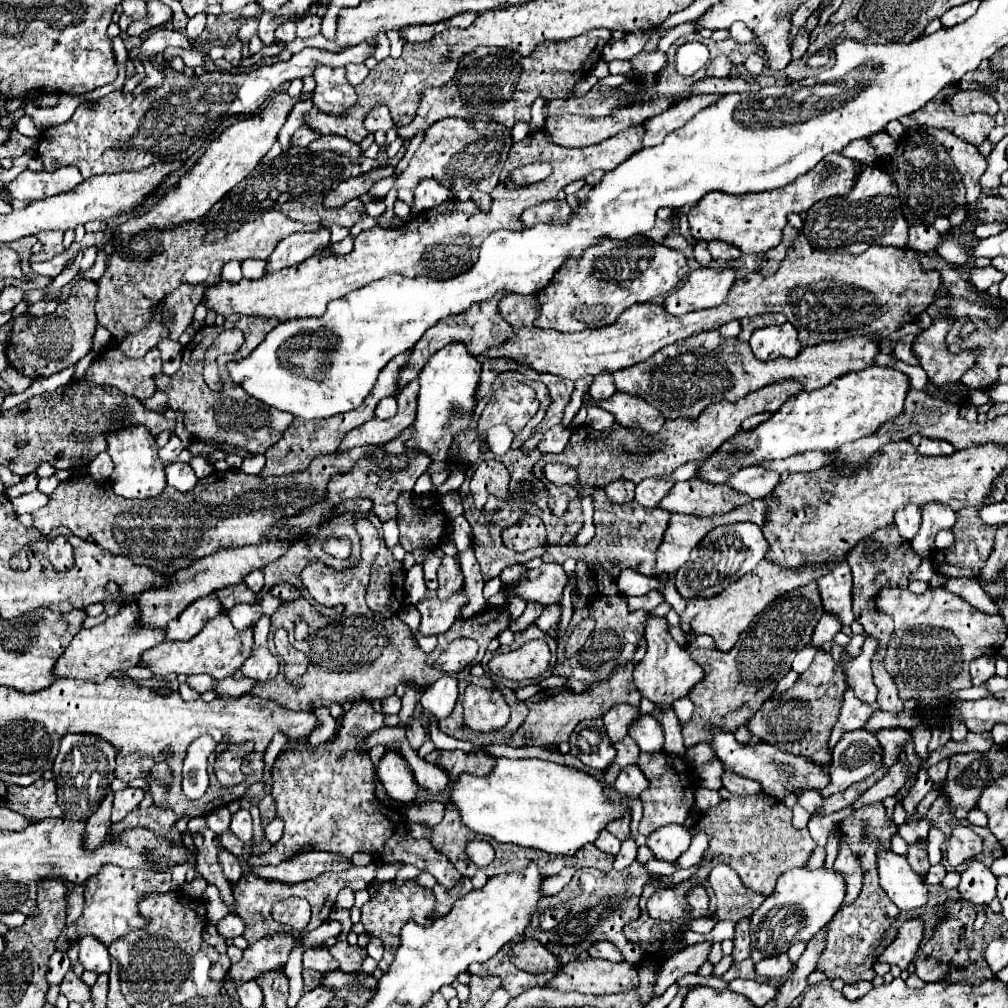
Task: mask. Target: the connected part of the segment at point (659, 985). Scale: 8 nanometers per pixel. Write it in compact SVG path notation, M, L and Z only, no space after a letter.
M700 942L700 944L684 948L674 958L666 960L656 972L652 996L654 998L662 996L668 990L668 986L674 984L678 978L682 978L682 976L686 976L690 972L696 972L702 966L702 962L706 962L710 946L712 946L712 942Z

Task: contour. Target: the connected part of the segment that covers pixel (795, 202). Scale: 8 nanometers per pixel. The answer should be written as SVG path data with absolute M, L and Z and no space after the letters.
M838 152L822 158L822 162L814 166L814 170L806 172L802 178L796 178L790 186L784 188L766 190L758 194L738 194L738 196L726 192L710 192L706 194L706 198L702 198L702 202L698 202L698 206L692 206L688 212L690 234L696 240L706 240L706 242L710 242L710 238L722 238L724 242L730 242L748 254L766 252L780 244L782 230L788 224L790 212L806 212L818 200L844 194L856 184L858 172L860 172L860 162L854 158L846 158Z

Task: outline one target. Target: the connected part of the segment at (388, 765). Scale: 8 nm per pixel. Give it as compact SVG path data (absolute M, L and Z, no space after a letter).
M388 750L378 764L378 778L392 800L398 800L398 802L416 800L418 784L402 754Z

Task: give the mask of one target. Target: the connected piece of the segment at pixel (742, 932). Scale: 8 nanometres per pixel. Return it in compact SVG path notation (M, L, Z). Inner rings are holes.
M742 918L734 930L734 960L744 960L750 956L750 918Z

